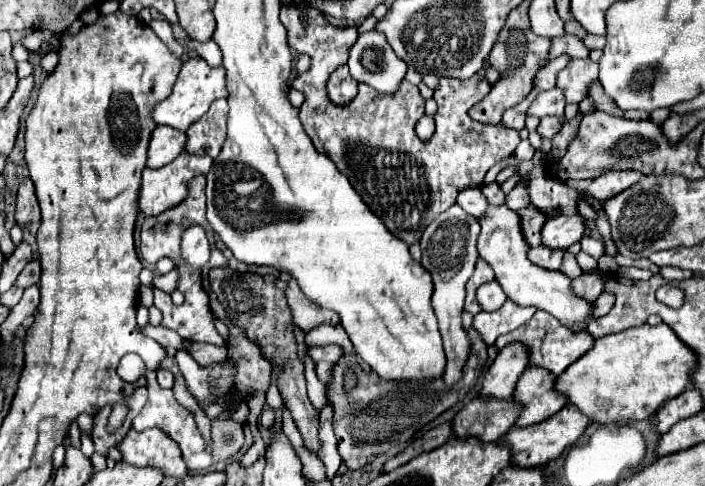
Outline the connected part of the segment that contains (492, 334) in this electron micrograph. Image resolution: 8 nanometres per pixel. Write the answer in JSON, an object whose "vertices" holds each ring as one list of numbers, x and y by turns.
{"vertices":[[507,300,497,312,479,312,473,318,473,328,479,332,481,340,491,346,501,334,507,334,511,330,517,330,523,326,531,316,535,314,535,308,521,308]]}

